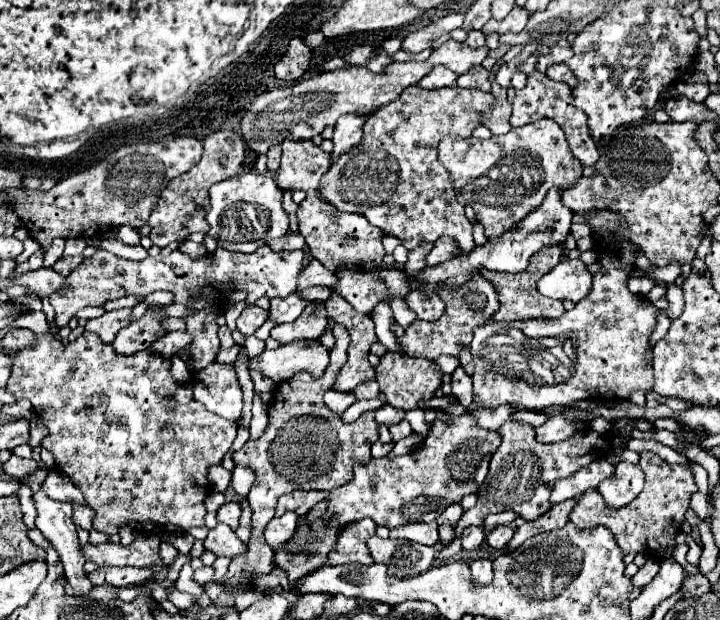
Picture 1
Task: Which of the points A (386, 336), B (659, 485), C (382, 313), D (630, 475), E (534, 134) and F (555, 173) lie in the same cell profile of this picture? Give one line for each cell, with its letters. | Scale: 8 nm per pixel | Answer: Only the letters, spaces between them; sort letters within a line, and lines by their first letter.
A C
B
D
E F

